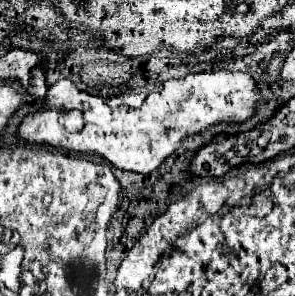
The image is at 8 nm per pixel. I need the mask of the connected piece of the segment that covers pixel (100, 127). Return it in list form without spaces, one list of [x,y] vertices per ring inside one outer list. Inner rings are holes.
[[[228,70],[188,74],[186,78],[180,78],[180,80],[166,80],[162,84],[148,84],[144,88],[126,90],[126,94],[120,94],[114,98],[100,98],[100,96],[80,92],[70,80],[64,78],[64,80],[58,80],[56,84],[48,86],[48,94],[46,94],[40,110],[26,114],[22,118],[16,136],[30,144],[50,144],[54,148],[64,148],[70,152],[98,156],[120,170],[148,174],[148,172],[156,170],[162,164],[162,160],[180,146],[184,136],[200,134],[204,128],[208,128],[210,124],[216,124],[216,122],[244,122],[246,118],[250,118],[254,112],[256,100],[258,100],[258,94],[256,94],[254,78],[244,72],[228,72]],[[70,108],[78,108],[86,116],[84,128],[74,134],[66,132],[58,124],[58,116],[62,114],[62,110],[70,110]]]

